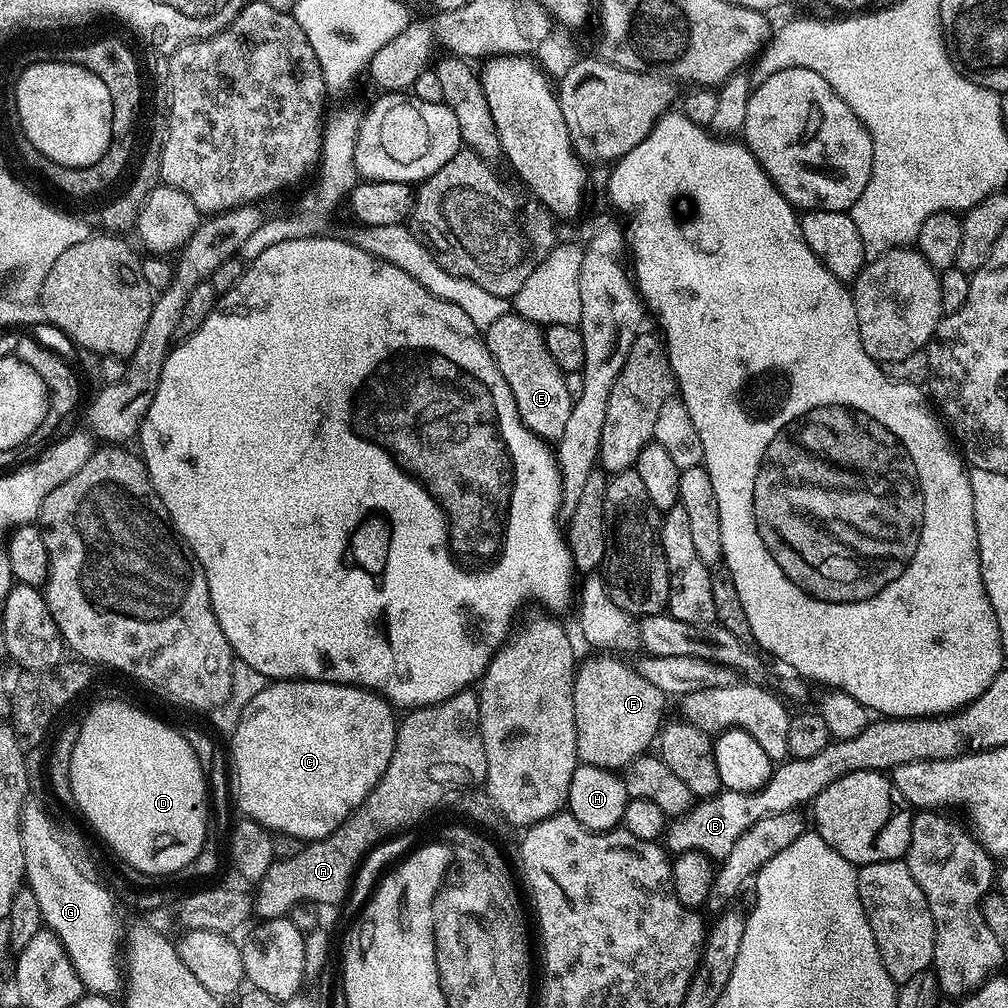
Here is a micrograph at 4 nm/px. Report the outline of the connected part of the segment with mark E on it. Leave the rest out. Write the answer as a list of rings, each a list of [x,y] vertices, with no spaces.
[[[509,314],[486,330],[486,343],[502,378],[506,378],[506,386],[510,386],[510,394],[514,394],[516,409],[524,425],[544,442],[560,441],[562,430],[566,430],[566,422],[570,419],[574,398],[566,390],[565,372],[554,358],[550,358],[550,350],[546,350],[541,325]]]

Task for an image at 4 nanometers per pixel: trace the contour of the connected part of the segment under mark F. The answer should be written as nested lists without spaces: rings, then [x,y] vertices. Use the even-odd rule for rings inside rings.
[[[592,654],[589,660],[581,659],[574,682],[574,726],[576,727],[576,755],[579,763],[593,764],[599,768],[623,770],[634,758],[645,755],[648,748],[657,743],[665,723],[664,703],[666,697],[658,686],[642,678],[639,667],[627,664],[627,659],[616,654]]]

